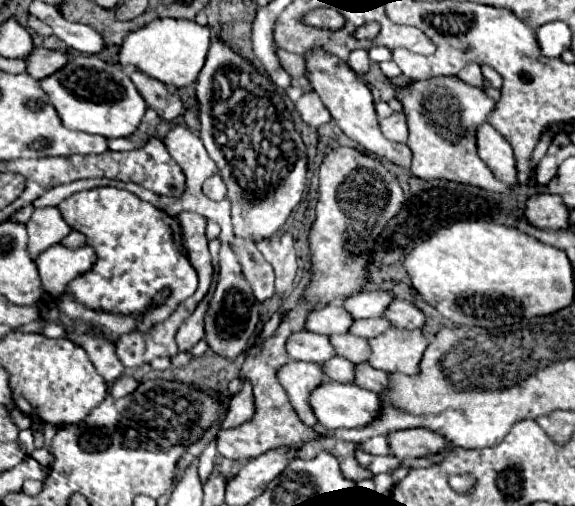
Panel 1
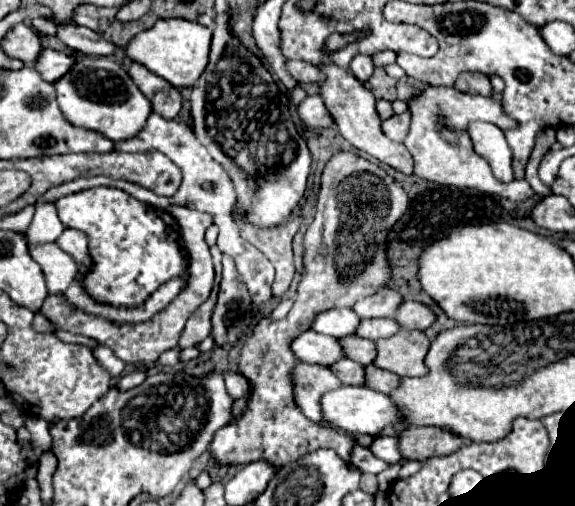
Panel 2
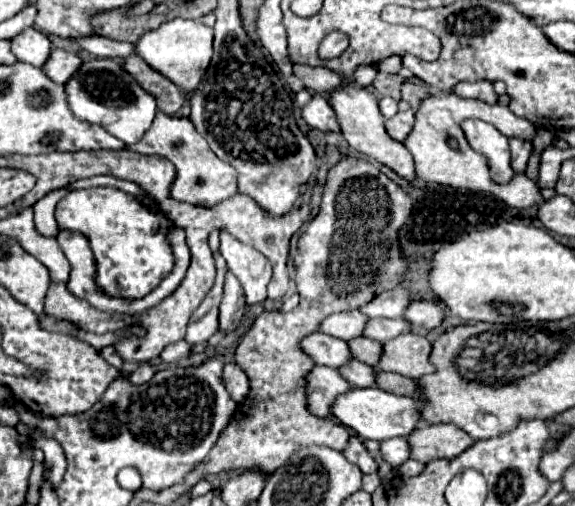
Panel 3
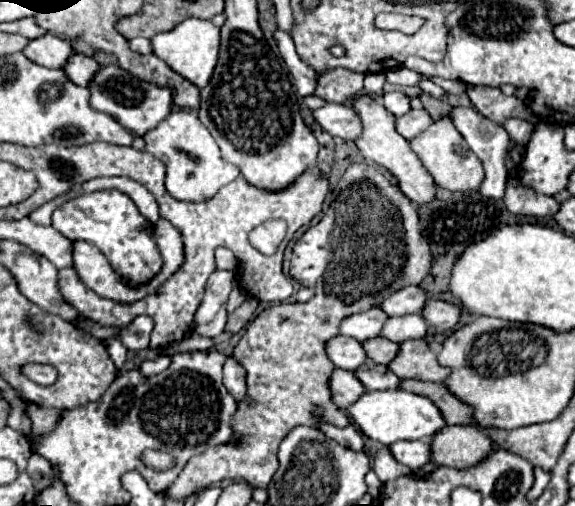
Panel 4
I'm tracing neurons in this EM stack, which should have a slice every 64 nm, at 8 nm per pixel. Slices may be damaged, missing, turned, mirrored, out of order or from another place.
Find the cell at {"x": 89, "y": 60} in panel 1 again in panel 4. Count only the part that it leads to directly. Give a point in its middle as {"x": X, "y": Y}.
{"x": 140, "y": 106}

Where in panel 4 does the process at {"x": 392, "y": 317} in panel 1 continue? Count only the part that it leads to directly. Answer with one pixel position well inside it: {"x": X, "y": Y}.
{"x": 441, "y": 315}

